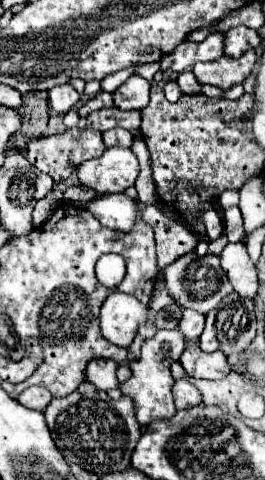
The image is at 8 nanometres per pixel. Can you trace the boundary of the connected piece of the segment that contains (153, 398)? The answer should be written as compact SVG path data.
M157 330L157 334L151 340L145 340L141 346L141 358L131 362L133 378L131 382L123 382L119 388L123 394L131 396L137 410L137 420L141 426L147 426L155 418L171 418L175 414L175 404L171 396L173 376L171 376L171 362L179 360L179 356L185 350L185 338L179 330Z

